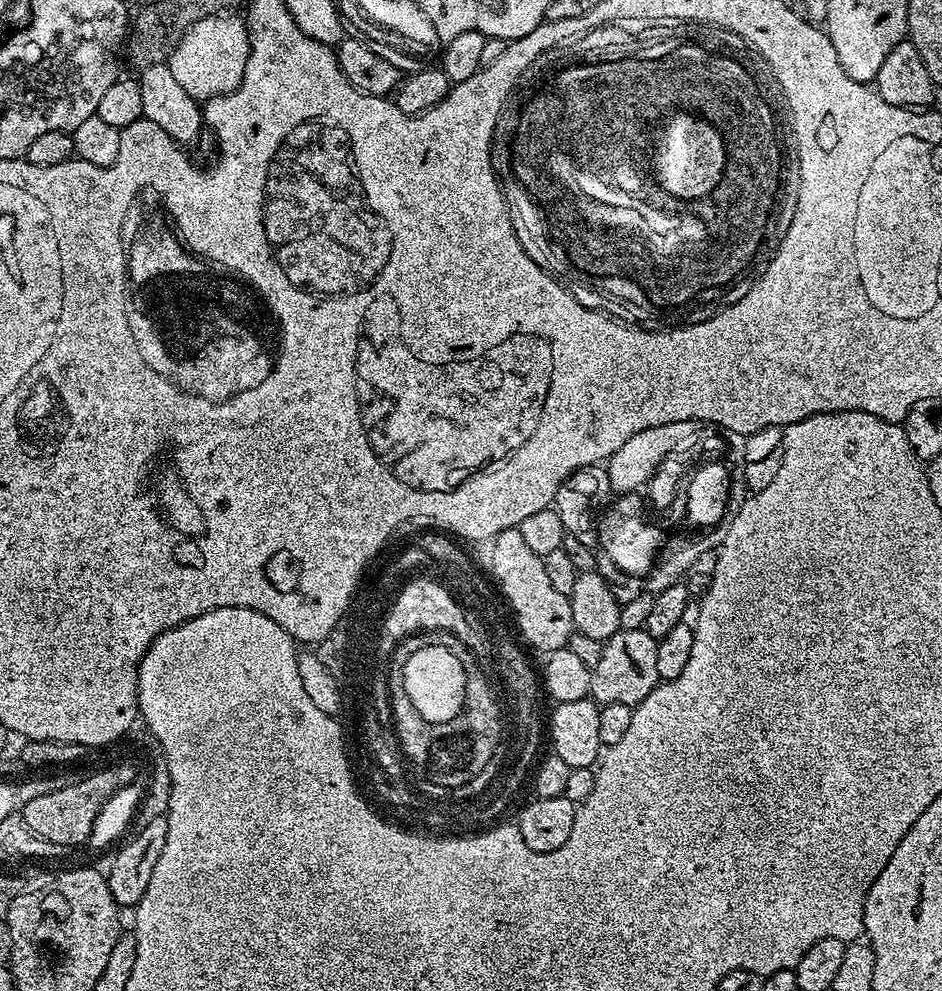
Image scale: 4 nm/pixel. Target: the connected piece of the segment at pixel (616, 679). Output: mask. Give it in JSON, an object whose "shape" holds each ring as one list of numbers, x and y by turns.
{"shape":[[644,628,638,630,618,629,602,646,602,659,598,666,591,668,590,690,588,696,597,704,623,704,638,705,644,701,646,694,650,694,661,683,658,674,658,646,654,639]]}

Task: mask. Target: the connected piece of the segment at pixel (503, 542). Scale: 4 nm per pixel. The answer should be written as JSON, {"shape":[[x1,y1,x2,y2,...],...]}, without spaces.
{"shape":[[519,528,502,530,491,541,490,547,492,547,490,572,511,608,511,615,514,617,519,635,523,639,525,636,534,647,541,648,541,653,544,654,565,647,574,631,570,602,567,596,558,594,558,590,554,590,541,556,534,554,534,550,526,546]]}

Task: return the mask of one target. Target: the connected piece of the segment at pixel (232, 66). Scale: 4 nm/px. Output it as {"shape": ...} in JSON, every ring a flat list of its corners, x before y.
{"shape":[[236,14,207,16,191,24,170,56,174,78,182,82,186,94,203,102,212,96,235,92,242,82,244,63,248,57,248,30]]}

